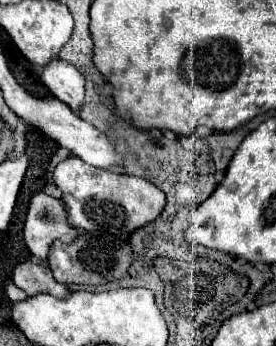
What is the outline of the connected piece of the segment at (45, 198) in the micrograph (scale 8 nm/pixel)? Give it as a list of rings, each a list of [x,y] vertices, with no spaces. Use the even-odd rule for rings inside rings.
[[[43,190],[35,192],[31,196],[23,226],[23,240],[31,254],[39,260],[45,260],[53,240],[63,240],[69,244],[75,238],[77,230],[67,222],[67,210],[63,200],[53,198]]]

